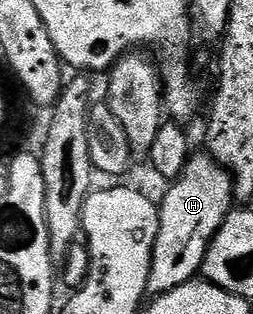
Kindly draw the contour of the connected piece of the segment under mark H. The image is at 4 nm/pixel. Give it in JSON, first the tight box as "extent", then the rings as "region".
{"extent":[147,154,233,297],"region":[[[206,154],[192,155],[179,179],[168,188],[171,189],[164,194],[163,200],[161,199],[159,204],[157,242],[153,246],[151,269],[147,279],[147,290],[152,297],[164,296],[169,290],[182,284],[188,284],[190,280],[194,280],[200,275],[207,248],[219,227],[225,222],[227,213],[233,208],[231,173],[226,168],[222,168],[213,157]]]}

